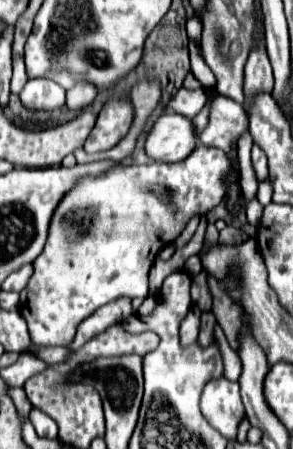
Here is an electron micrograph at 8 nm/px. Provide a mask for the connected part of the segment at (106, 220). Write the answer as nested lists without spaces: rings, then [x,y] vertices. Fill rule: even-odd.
[[[198,144],[190,158],[182,162],[164,164],[150,162],[146,166],[116,166],[100,176],[86,176],[76,182],[76,186],[62,196],[58,202],[50,226],[48,238],[42,254],[32,262],[34,274],[22,292],[20,308],[26,310],[20,314],[28,322],[30,346],[26,354],[36,354],[38,346],[68,346],[74,340],[76,328],[86,320],[94,310],[112,302],[120,296],[146,298],[148,294],[148,272],[154,264],[154,258],[160,248],[168,242],[174,242],[174,234],[180,234],[192,216],[204,216],[212,212],[224,198],[224,186],[220,176],[228,170],[228,158],[222,150]],[[152,184],[160,184],[170,192],[170,206],[162,202],[154,192]]]

